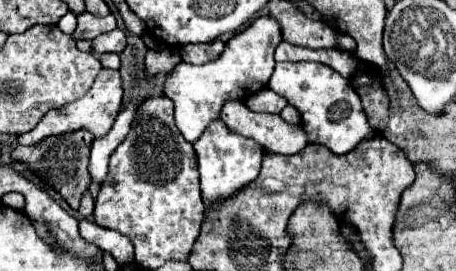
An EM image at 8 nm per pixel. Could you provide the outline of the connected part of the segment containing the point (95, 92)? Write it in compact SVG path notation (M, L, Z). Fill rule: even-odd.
M102 69L98 73L94 85L90 87L90 91L84 97L80 97L80 99L60 107L60 109L48 111L42 117L42 121L34 127L34 131L18 135L16 143L18 145L34 145L34 143L42 141L44 137L72 133L72 131L78 131L78 129L86 129L86 131L90 131L94 135L94 139L100 139L100 137L104 137L112 129L114 119L116 119L120 107L122 107L122 79L120 79L120 73L114 71L114 69Z

